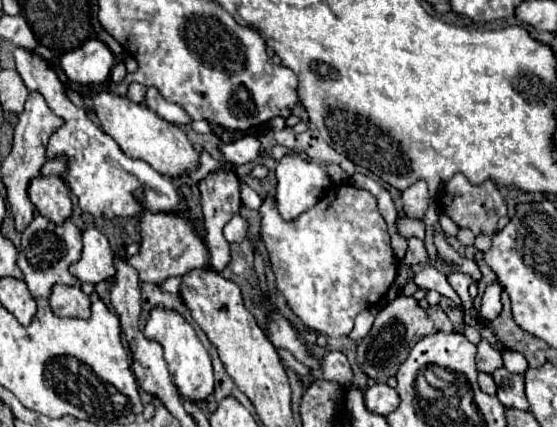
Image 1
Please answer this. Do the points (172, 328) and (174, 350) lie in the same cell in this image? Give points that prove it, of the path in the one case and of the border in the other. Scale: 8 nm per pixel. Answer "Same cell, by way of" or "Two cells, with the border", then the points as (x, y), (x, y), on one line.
Same cell, by way of (171, 339)

